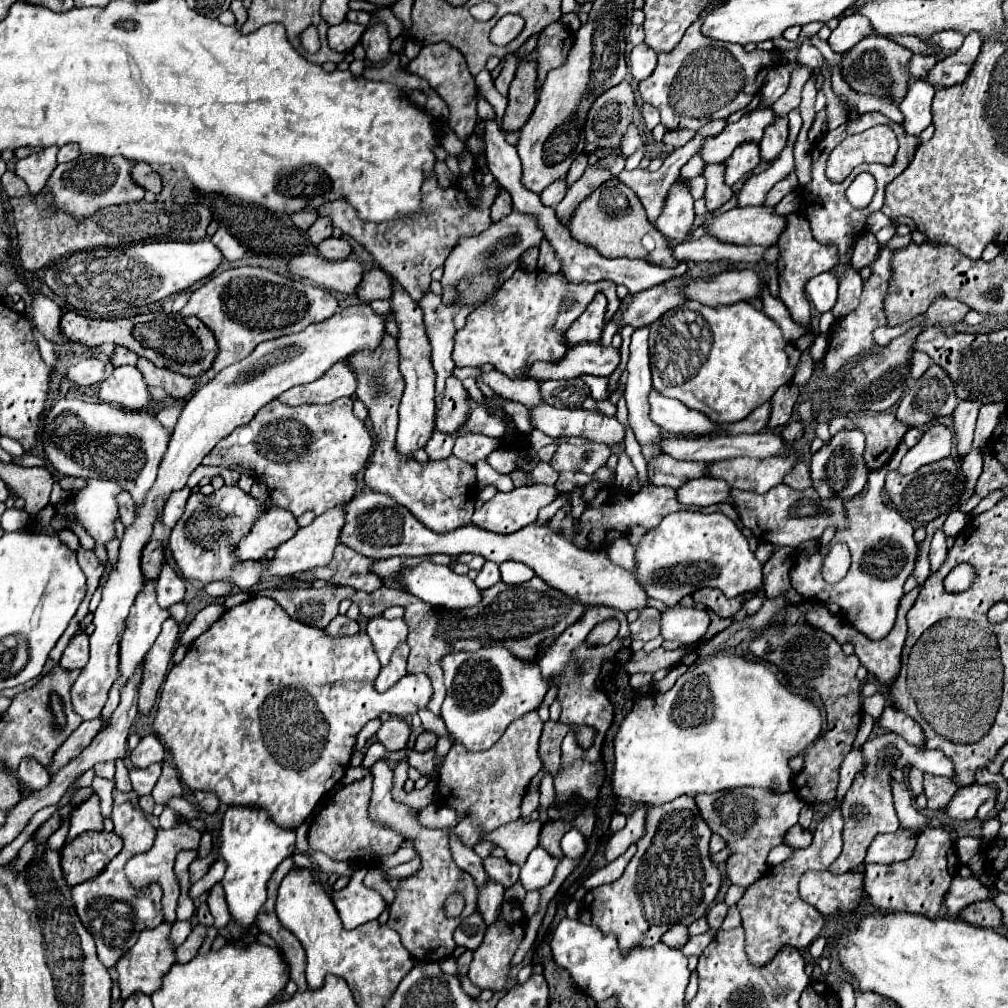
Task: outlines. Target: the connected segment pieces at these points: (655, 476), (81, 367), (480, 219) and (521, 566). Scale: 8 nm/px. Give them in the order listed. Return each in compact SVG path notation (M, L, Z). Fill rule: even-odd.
M661 455L653 463L649 463L649 481L653 485L667 485L667 487L681 487L689 479L707 477L707 467L711 463L697 463L697 461L679 461L671 455Z
M97 357L81 359L79 363L71 365L69 373L65 373L61 379L69 379L75 385L85 385L85 387L101 383L101 379L105 379L105 363Z
M429 175L421 187L423 193L423 207L425 215L419 219L395 219L387 223L361 223L355 209L347 201L333 201L317 209L319 217L329 217L333 227L341 229L343 233L351 235L355 241L359 241L379 263L381 269L385 269L409 295L413 301L421 301L423 295L429 291L431 285L431 273L437 267L445 265L445 259L453 251L453 247L459 243L459 239L469 235L479 235L491 225L489 219L489 207L493 199L497 197L497 185L481 187L481 193L477 197L479 207L471 207L467 203L467 195L459 187L441 189L437 185L437 177Z
M505 561L505 563L501 563L501 581L509 583L509 585L525 583L531 577L535 577L535 573L525 563L519 563L519 561Z

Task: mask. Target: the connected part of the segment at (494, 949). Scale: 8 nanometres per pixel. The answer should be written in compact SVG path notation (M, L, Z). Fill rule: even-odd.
M503 903L497 923L493 923L489 927L483 943L473 951L473 963L467 973L471 983L479 989L503 991L507 987L507 979L509 979L507 975L511 971L511 957L513 957L517 945L521 943L521 939L523 939L523 915L515 903Z

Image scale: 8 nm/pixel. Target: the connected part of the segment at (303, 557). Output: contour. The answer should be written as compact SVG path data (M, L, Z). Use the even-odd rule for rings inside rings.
M333 507L325 513L321 513L319 517L313 519L311 525L299 529L289 541L285 541L283 545L277 547L275 559L271 559L267 565L267 573L275 575L275 577L291 577L291 575L303 573L307 569L327 565L333 559L343 525L345 525L345 507Z

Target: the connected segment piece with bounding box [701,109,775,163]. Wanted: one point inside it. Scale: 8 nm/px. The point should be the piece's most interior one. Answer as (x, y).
(750, 127)

